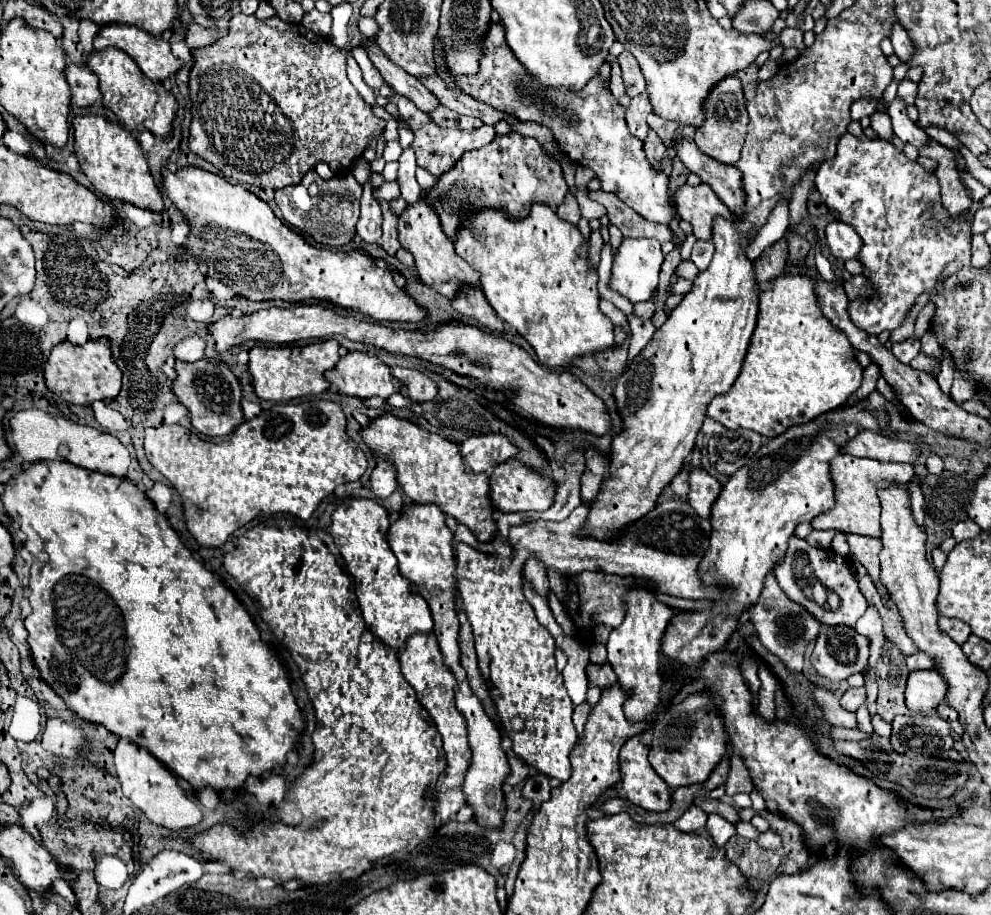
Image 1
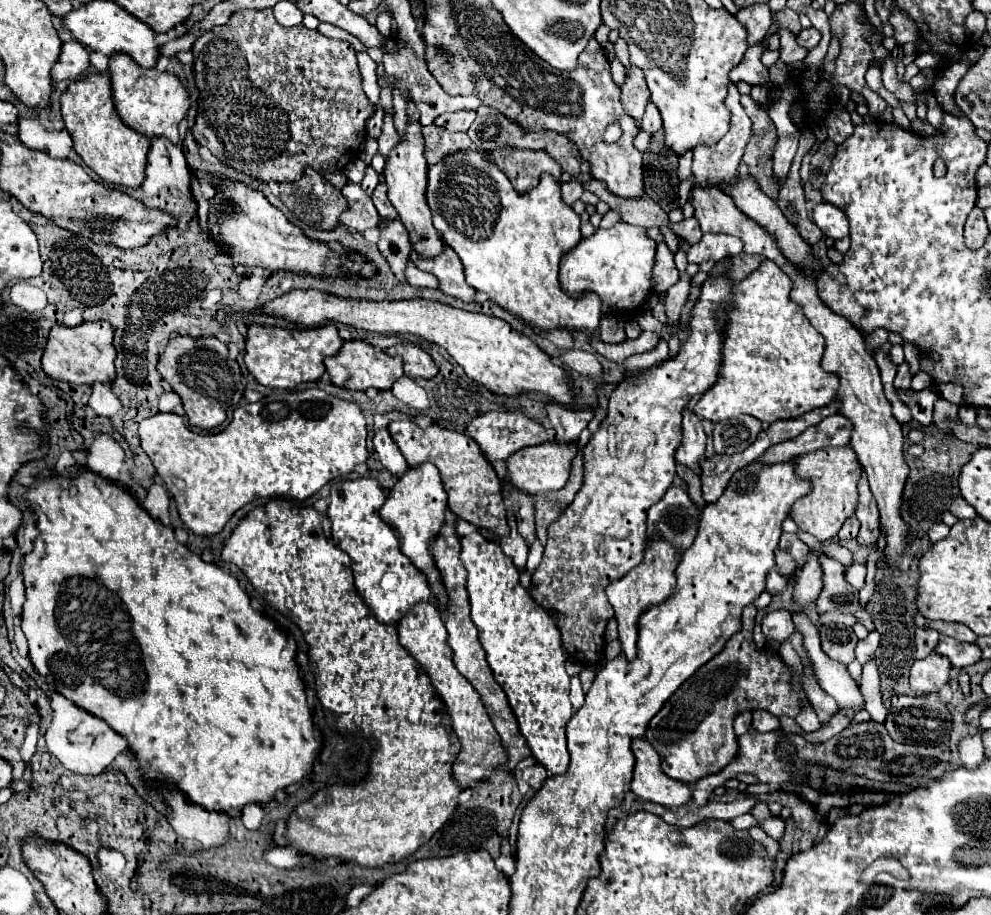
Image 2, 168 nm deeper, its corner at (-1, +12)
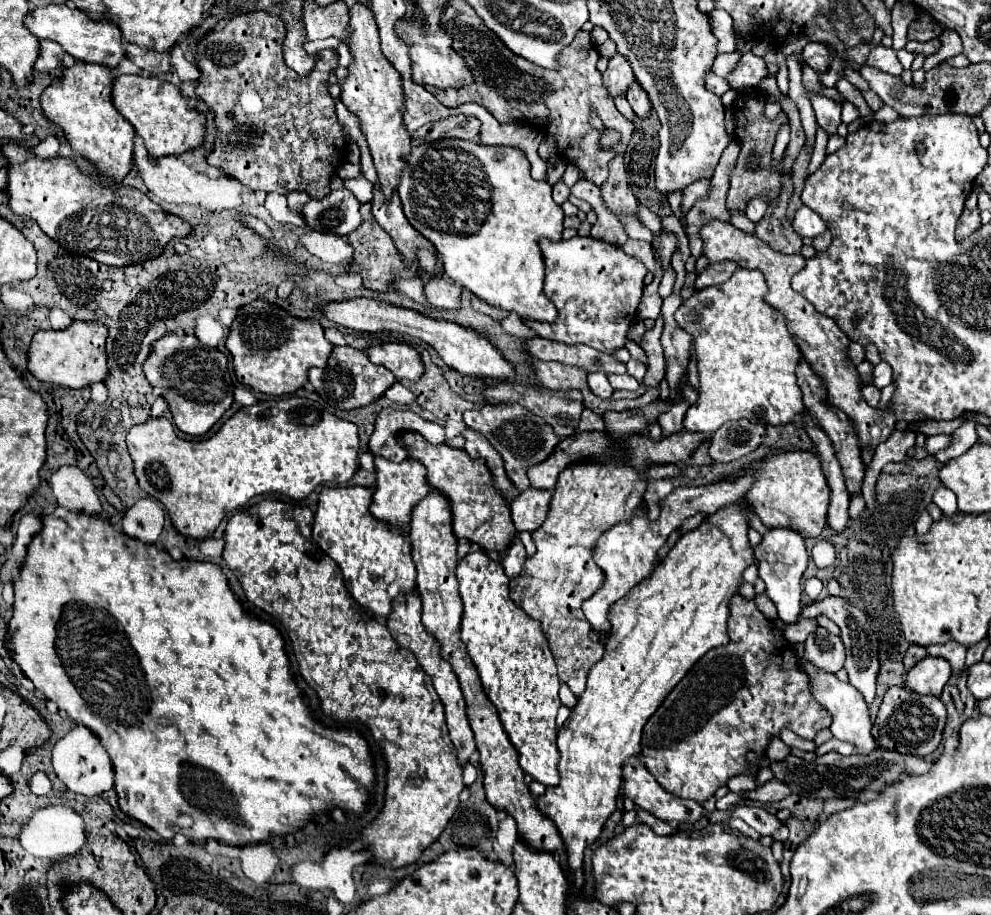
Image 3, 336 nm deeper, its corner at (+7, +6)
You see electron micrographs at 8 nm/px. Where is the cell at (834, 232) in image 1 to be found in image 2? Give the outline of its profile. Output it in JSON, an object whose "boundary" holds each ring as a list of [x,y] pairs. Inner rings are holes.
{"boundary":[[[818,203],[812,211],[812,221],[818,225],[818,229],[832,239],[840,239],[840,237],[848,237],[848,221],[846,215],[830,205],[830,203]]]}

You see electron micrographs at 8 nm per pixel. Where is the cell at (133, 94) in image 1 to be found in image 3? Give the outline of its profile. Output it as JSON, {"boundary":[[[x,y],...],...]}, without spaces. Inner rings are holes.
{"boundary":[[[118,75],[114,79],[112,99],[118,113],[136,129],[136,135],[142,137],[152,157],[182,155],[198,147],[204,139],[204,115],[190,109],[180,89],[168,81],[160,81],[152,75]]]}

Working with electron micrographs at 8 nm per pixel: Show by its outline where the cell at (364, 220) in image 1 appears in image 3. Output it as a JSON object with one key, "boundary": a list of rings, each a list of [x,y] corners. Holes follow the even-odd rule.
{"boundary":[[[348,189],[332,191],[324,199],[310,199],[302,213],[312,231],[350,235],[362,223],[360,219],[360,201]]]}

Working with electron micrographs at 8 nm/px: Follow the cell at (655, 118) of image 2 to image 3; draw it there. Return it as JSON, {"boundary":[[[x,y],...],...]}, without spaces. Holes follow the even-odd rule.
{"boundary":[[[634,83],[634,85],[628,89],[626,99],[628,99],[630,107],[634,109],[634,113],[636,113],[638,117],[646,117],[646,115],[650,115],[652,107],[650,107],[648,95],[646,95],[646,91],[644,91],[644,89],[642,89],[638,83]]]}

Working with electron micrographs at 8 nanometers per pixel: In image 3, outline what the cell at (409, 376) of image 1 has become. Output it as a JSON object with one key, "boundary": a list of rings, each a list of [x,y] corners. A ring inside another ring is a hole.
{"boundary":[[[386,343],[386,345],[374,345],[368,347],[368,357],[376,365],[390,367],[394,377],[400,379],[410,379],[418,381],[420,375],[424,373],[422,359],[416,349],[412,349],[406,343]]]}

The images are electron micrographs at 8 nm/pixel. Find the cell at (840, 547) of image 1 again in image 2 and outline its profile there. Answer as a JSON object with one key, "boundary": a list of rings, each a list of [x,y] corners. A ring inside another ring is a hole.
{"boundary":[[[852,515],[852,517],[848,517],[848,519],[846,519],[846,523],[842,525],[842,529],[838,531],[838,539],[842,539],[842,541],[856,539],[856,535],[858,535],[858,529],[860,529],[860,525],[858,525],[858,519]]]}

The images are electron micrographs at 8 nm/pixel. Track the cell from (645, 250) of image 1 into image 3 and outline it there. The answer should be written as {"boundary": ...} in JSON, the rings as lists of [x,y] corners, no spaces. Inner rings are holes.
{"boundary":[[[572,237],[570,241],[542,241],[546,263],[544,293],[558,309],[558,319],[550,323],[522,319],[540,337],[560,343],[584,343],[602,353],[624,347],[626,331],[636,317],[644,289],[646,267],[640,259],[630,257],[622,247],[592,237]]]}

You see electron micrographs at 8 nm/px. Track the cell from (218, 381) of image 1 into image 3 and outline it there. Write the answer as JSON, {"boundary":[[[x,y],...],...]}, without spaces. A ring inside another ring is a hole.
{"boundary":[[[166,333],[162,339],[158,339],[150,357],[144,361],[144,375],[152,387],[162,391],[162,397],[170,405],[176,427],[192,437],[208,433],[234,401],[228,357],[218,349],[206,347],[194,335]]]}

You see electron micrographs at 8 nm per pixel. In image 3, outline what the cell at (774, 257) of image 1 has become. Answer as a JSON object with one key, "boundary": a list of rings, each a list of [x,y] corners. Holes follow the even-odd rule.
{"boundary":[[[722,261],[722,263],[710,263],[698,277],[696,277],[696,289],[704,289],[710,285],[720,285],[730,279],[730,275],[738,269],[738,263]]]}

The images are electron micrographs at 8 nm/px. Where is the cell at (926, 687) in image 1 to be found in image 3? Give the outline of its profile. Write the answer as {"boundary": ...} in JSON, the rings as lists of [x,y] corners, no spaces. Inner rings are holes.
{"boundary":[[[924,657],[906,673],[906,689],[918,695],[934,695],[940,697],[948,677],[950,677],[950,663],[942,657]]]}

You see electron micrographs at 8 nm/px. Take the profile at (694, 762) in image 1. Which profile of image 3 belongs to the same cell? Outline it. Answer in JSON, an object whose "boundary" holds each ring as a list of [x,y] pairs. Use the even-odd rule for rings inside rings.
{"boundary":[[[734,595],[730,601],[728,635],[732,637],[728,645],[714,647],[706,653],[688,675],[670,691],[658,711],[648,719],[642,733],[642,761],[654,779],[672,795],[682,799],[692,799],[704,803],[716,793],[720,785],[746,769],[746,751],[754,749],[764,753],[768,739],[778,735],[780,729],[788,727],[796,735],[812,741],[814,735],[830,727],[832,719],[826,709],[820,707],[810,695],[810,685],[806,673],[796,667],[798,659],[788,643],[788,663],[786,663],[786,641],[772,635],[772,623],[756,609],[754,601],[746,601],[742,595]]]}

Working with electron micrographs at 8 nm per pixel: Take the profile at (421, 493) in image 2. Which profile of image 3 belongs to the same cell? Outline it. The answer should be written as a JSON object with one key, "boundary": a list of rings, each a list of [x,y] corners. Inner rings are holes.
{"boundary":[[[374,457],[376,461],[376,491],[372,497],[372,505],[370,505],[370,513],[386,523],[388,527],[400,529],[402,533],[408,533],[408,525],[410,525],[410,515],[414,511],[414,505],[418,505],[418,501],[422,501],[428,493],[428,481],[426,481],[426,467],[416,461],[416,459],[406,459],[404,463],[392,463],[386,461],[382,457]]]}

